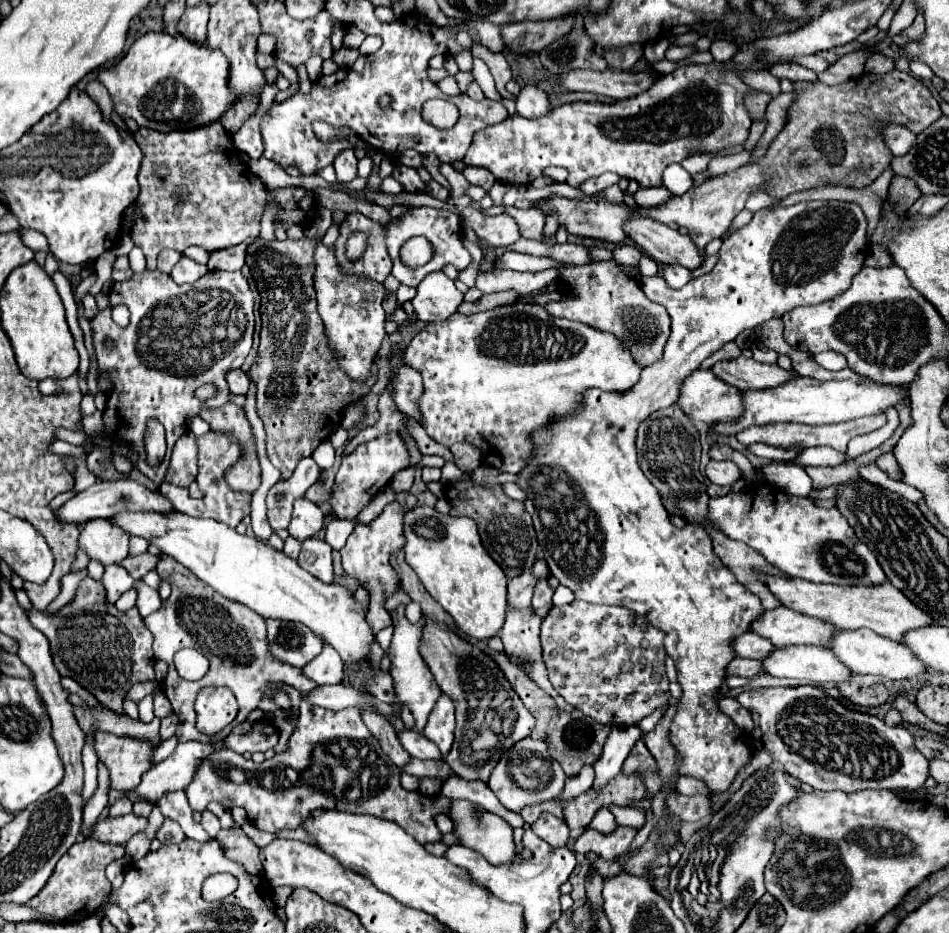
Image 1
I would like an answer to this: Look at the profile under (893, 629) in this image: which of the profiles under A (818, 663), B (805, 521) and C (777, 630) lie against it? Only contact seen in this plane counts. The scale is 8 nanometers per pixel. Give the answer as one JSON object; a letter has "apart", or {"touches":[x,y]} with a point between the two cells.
{"A":"apart","B":{"touches":[836,584]},"C":{"touches":[810,615]}}

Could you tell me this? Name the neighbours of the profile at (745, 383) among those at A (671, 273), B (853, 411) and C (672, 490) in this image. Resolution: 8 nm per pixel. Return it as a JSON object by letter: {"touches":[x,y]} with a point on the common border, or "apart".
{"A":"apart","B":{"touches":[769,387]},"C":"apart"}

